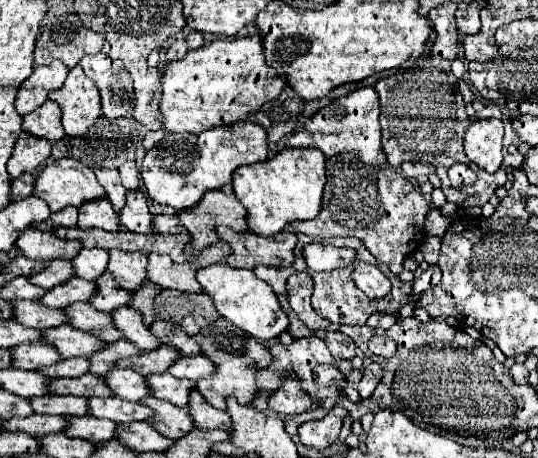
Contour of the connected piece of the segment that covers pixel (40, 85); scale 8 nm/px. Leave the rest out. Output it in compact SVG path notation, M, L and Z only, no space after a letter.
M52 62L50 66L36 66L32 76L22 82L18 94L16 94L16 110L18 114L30 114L42 102L48 100L48 94L52 90L58 90L66 80L66 66L62 62Z

